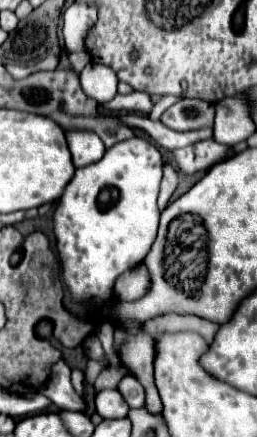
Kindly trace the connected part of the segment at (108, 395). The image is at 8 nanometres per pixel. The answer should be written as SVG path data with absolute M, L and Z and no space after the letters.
M101 390L95 396L95 406L103 418L123 418L129 412L129 406L119 390Z

